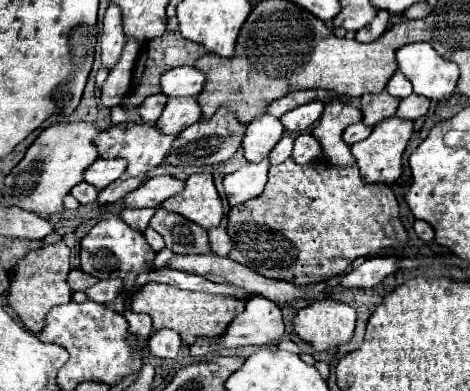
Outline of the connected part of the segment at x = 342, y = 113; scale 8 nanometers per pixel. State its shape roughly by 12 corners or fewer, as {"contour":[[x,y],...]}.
{"contour":[[341,99],[325,103],[311,135],[329,163],[353,165],[341,135],[363,121],[359,107]]}

